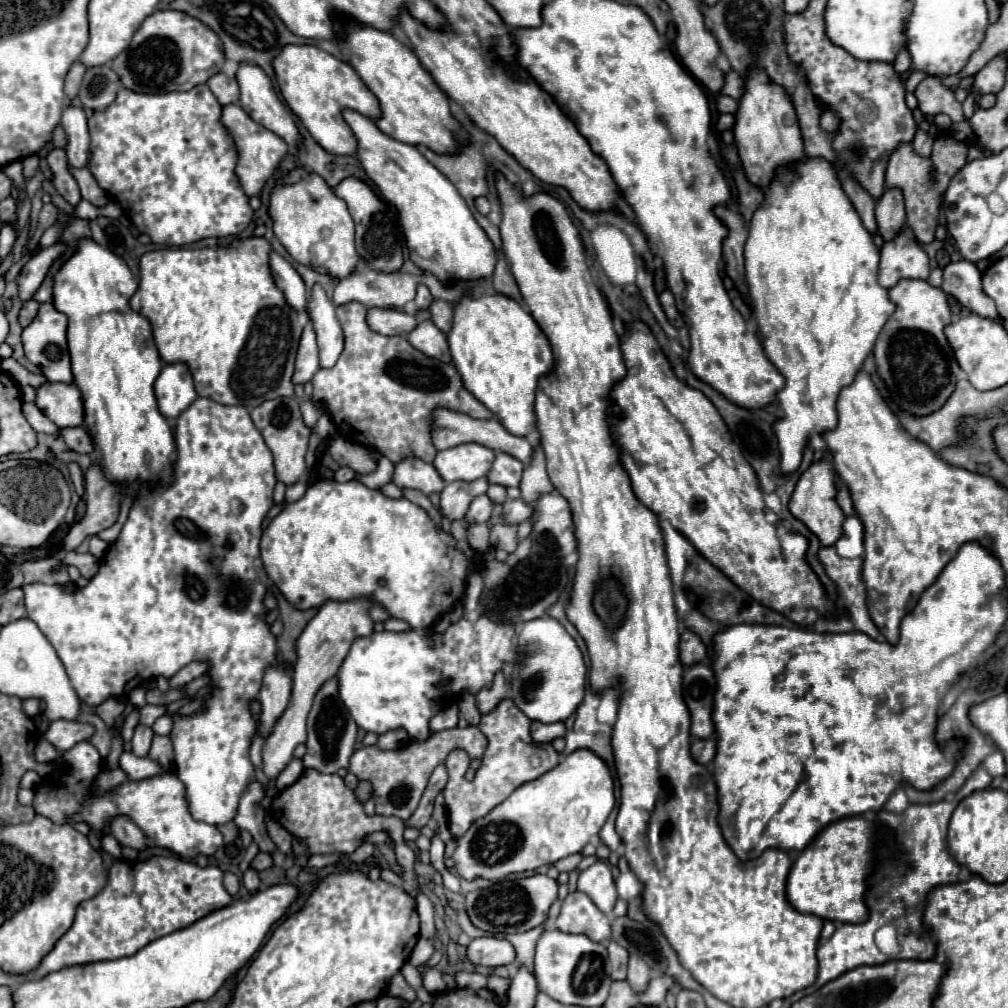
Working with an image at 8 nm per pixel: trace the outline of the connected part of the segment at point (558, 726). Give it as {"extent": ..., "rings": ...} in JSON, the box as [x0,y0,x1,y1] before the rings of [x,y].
{"extent":[530,721,566,743],"rings":[[[534,721],[532,723],[532,729],[530,729],[530,735],[536,743],[552,743],[554,739],[562,737],[566,733],[566,727],[564,723],[540,723],[540,721]]]}

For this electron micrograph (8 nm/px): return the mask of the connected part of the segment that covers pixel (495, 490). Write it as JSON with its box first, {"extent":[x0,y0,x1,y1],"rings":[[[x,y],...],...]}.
{"extent":[486,485,506,505],"rings":[[[490,485],[486,495],[490,497],[492,505],[502,505],[506,501],[506,489],[502,489],[502,485]]]}

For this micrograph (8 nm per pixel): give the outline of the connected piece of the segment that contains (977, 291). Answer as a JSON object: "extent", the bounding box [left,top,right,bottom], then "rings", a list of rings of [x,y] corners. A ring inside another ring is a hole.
{"extent":[942,259,998,319],"rings":[[[962,259],[962,261],[946,265],[942,289],[948,295],[956,297],[972,313],[980,317],[990,317],[990,319],[998,317],[994,301],[990,301],[990,297],[986,297],[986,293],[982,291],[980,271],[976,269],[974,263]]]}

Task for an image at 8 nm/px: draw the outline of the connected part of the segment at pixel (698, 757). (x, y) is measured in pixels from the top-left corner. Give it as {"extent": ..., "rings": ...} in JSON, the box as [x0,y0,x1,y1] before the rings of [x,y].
{"extent":[690,737,716,765],"rings":[[[714,737],[694,739],[690,745],[690,755],[700,765],[708,765],[714,759],[714,753],[716,753],[716,739]]]}

